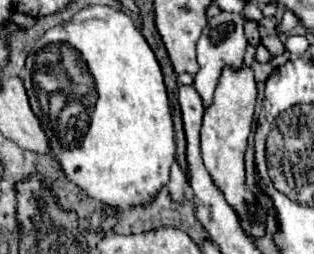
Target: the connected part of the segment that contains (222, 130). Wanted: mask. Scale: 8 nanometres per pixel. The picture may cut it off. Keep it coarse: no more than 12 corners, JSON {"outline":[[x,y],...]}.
{"outline":[[223,68],[203,114],[201,154],[243,230],[265,214],[245,188],[253,68]]}

